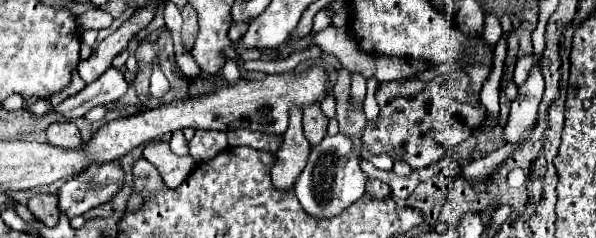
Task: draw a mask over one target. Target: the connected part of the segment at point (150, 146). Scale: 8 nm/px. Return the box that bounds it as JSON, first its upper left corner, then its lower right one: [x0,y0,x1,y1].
[142,142,196,188]

